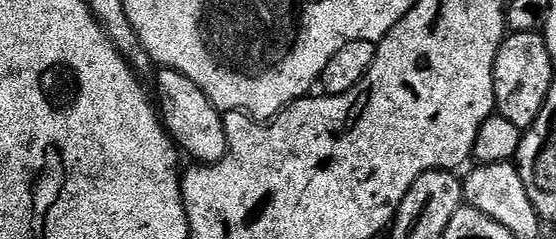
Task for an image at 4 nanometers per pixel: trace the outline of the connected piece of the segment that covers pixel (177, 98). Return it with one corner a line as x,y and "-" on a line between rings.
162,68
159,73
156,104
160,109
162,122
166,125
167,132
173,136
175,145
177,145
185,155
187,152
187,154
194,159
191,161
197,162
199,165
215,164
223,160
224,157
226,157
226,131
224,130
223,113
219,112
216,105
207,98
204,90
200,90
200,86
196,86
196,82
192,82
192,78
188,78
184,74
180,74
171,68

